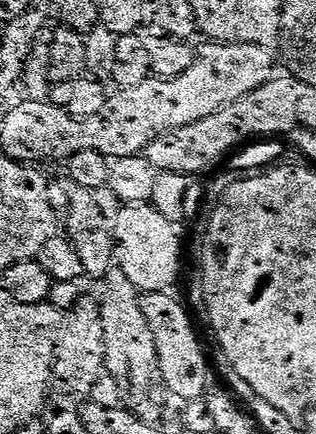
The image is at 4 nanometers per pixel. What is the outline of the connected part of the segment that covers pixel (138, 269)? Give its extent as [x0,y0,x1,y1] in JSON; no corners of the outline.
[110,203,179,294]

